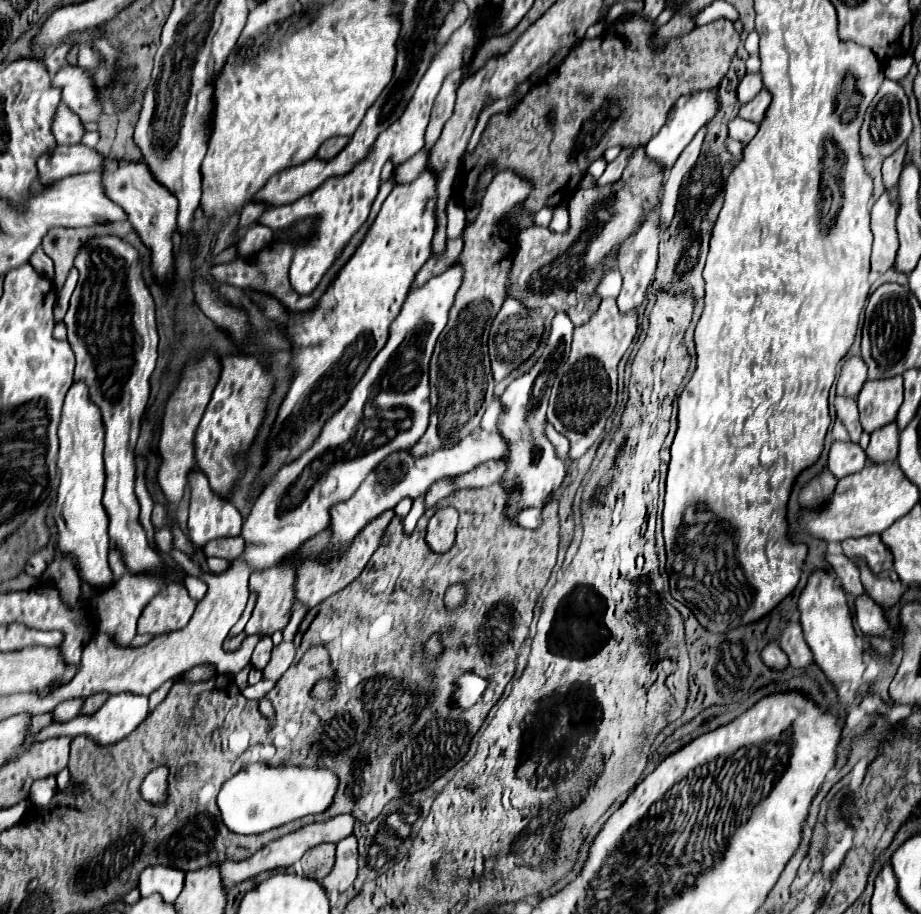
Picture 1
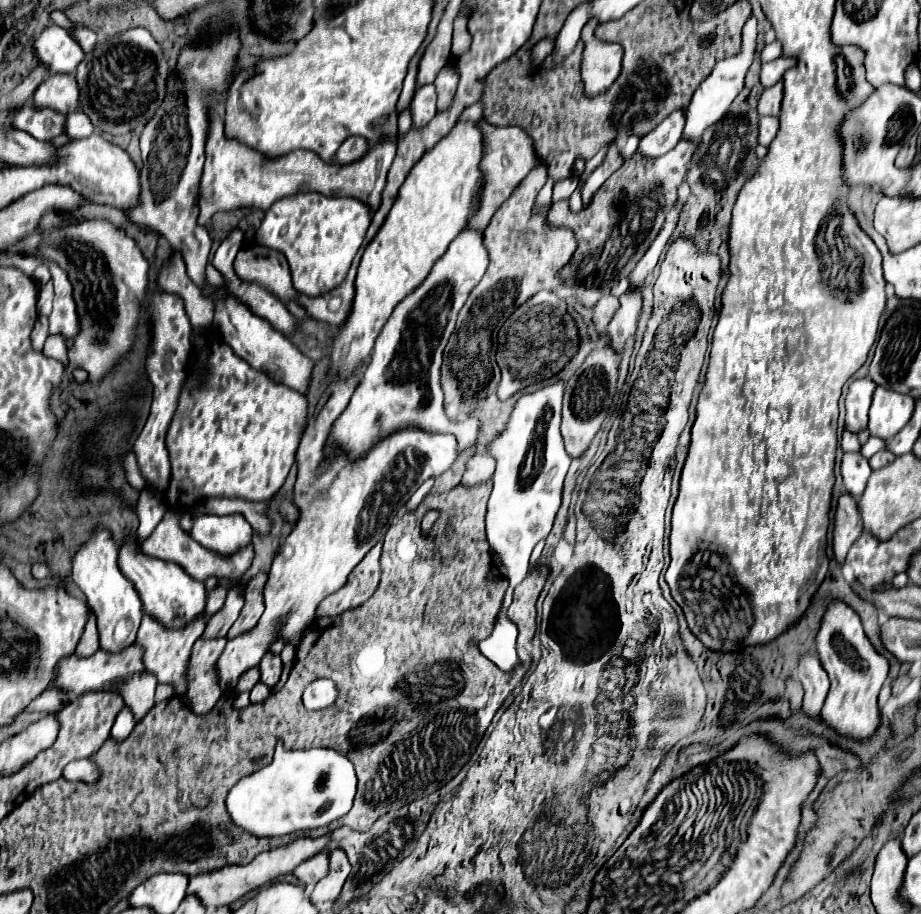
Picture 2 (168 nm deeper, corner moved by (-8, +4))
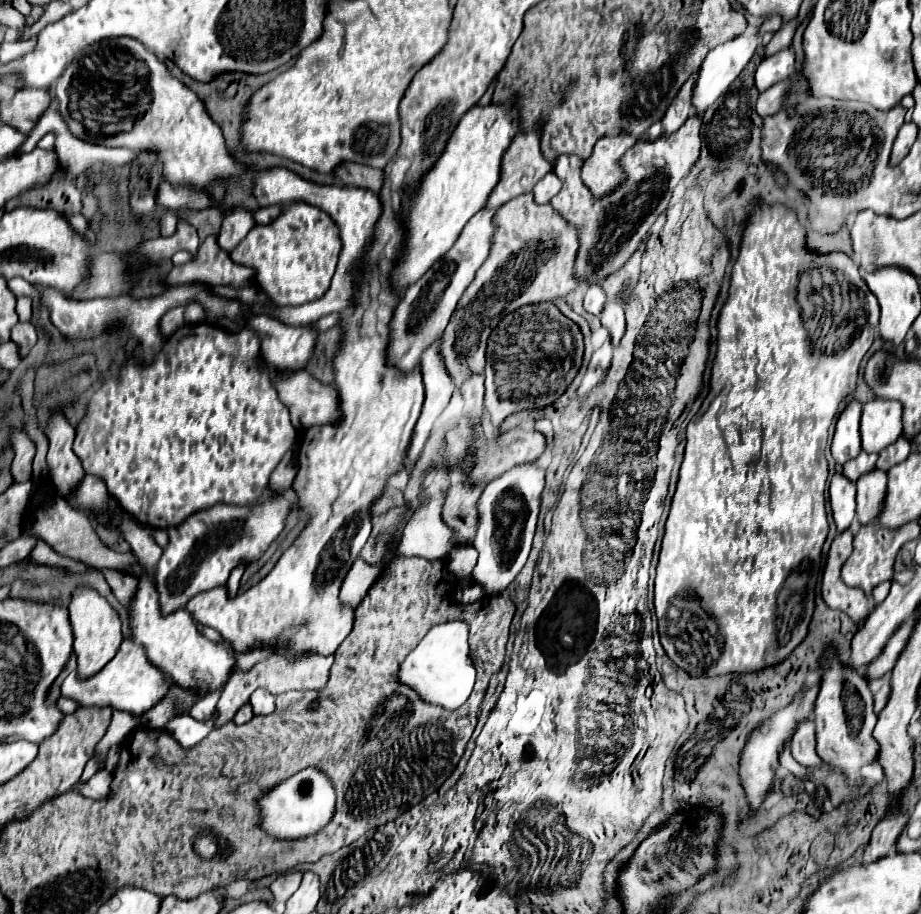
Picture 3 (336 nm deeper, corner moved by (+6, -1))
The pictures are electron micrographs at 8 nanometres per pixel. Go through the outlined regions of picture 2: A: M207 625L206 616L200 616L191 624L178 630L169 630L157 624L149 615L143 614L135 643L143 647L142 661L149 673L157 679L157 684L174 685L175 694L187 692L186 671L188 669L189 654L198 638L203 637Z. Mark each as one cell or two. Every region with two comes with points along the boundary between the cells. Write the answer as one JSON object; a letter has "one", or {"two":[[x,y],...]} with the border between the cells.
{"A":"one"}

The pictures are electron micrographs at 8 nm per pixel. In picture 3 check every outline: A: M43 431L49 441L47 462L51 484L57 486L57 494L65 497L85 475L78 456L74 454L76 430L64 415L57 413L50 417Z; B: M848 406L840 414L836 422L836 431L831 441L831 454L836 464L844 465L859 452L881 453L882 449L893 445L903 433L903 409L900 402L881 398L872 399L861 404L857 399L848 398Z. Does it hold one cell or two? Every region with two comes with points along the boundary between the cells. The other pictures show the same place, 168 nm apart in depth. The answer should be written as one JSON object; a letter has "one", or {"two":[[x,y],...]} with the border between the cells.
{"A":"one","B":{"two":[[863,405],[858,422],[861,449]]}}

